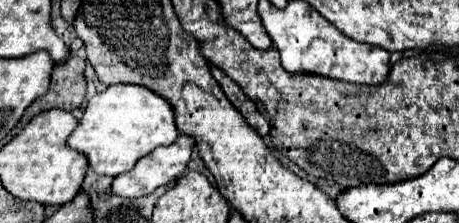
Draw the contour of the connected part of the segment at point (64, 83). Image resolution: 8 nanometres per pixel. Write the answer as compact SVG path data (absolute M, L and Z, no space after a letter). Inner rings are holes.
M77 56L67 58L63 64L55 64L55 68L51 72L49 92L45 96L41 96L39 100L35 100L31 104L31 108L27 108L27 112L25 112L27 122L31 120L31 116L35 116L37 112L43 112L43 110L59 108L59 110L71 112L71 110L79 108L85 98L83 70L85 70L85 60L77 58Z

